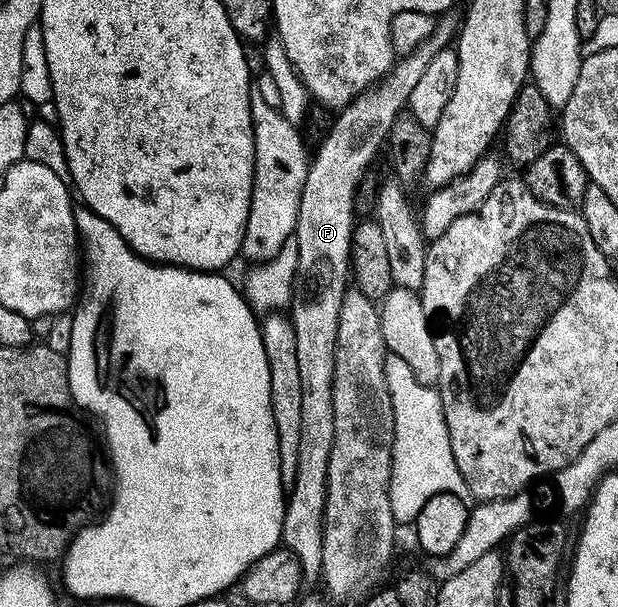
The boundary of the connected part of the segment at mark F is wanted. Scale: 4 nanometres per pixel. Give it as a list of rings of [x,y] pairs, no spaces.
[[[452,17],[437,22],[436,31],[427,43],[414,53],[403,56],[391,73],[337,114],[340,116],[333,121],[332,128],[325,133],[320,148],[314,151],[308,164],[294,232],[298,243],[298,265],[290,304],[294,345],[298,345],[298,373],[302,373],[302,437],[298,445],[296,479],[286,495],[282,536],[283,546],[292,551],[300,563],[301,580],[305,586],[317,584],[322,577],[324,502],[328,492],[330,449],[334,445],[332,374],[342,297],[350,281],[356,190],[360,187],[364,170],[385,146],[394,121],[407,108],[410,93],[414,93],[414,85],[418,85],[426,65],[430,65],[432,58],[453,42],[458,23],[448,18]]]

